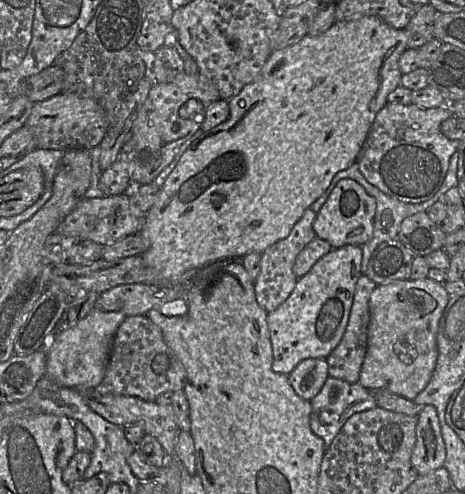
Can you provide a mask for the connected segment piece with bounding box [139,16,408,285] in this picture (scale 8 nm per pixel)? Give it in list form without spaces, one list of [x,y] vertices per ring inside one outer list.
[[[366,16],[349,22],[335,22],[318,36],[307,34],[299,42],[273,51],[259,75],[227,100],[230,108],[228,119],[210,131],[202,132],[184,152],[161,187],[154,205],[146,213],[139,234],[145,240],[147,249],[141,255],[147,268],[154,274],[154,282],[157,285],[173,284],[186,273],[196,273],[217,261],[241,260],[251,252],[262,254],[269,246],[286,238],[305,210],[327,190],[334,176],[357,163],[376,114],[388,103],[388,95],[401,86],[399,59],[407,49],[407,42],[405,29],[394,29],[376,16]]]

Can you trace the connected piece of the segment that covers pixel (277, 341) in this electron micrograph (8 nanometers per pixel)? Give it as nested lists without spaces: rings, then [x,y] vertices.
[[[346,245],[332,249],[321,257],[297,283],[288,298],[267,315],[267,326],[273,351],[272,369],[288,375],[304,359],[327,358],[340,343],[350,316],[356,283],[362,274],[362,248]]]

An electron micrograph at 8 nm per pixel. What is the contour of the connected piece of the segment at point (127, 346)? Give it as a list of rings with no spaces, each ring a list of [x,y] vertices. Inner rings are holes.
[[[126,316],[118,327],[105,376],[93,391],[95,397],[119,394],[155,401],[167,391],[183,390],[186,371],[178,357],[166,344],[161,329],[146,316]]]

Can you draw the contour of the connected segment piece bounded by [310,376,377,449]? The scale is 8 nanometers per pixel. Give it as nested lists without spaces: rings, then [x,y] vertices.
[[[330,376],[325,381],[321,391],[310,402],[312,406],[310,427],[317,436],[323,439],[325,449],[329,448],[348,418],[355,413],[377,407],[373,393],[359,382],[349,383]]]

